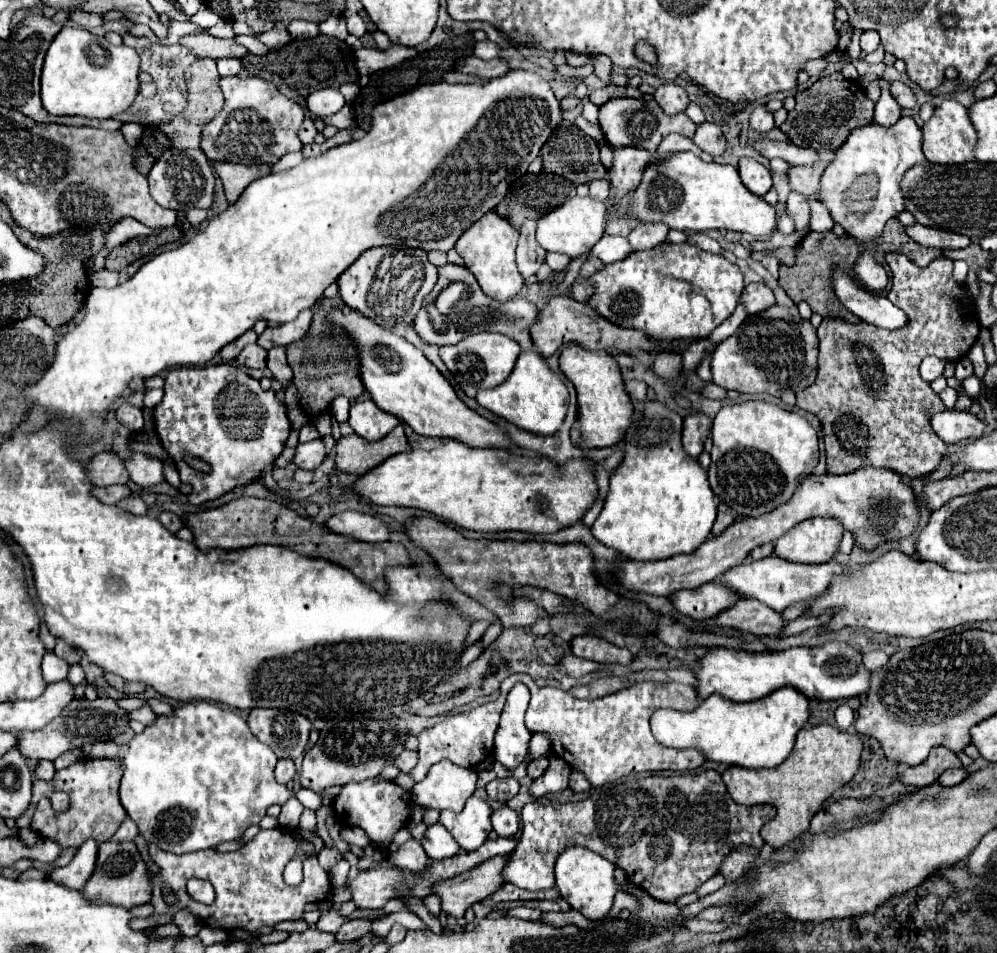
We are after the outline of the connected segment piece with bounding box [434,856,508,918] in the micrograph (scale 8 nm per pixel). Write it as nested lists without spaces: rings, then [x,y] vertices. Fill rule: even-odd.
[[[496,856],[470,872],[436,884],[434,894],[442,898],[442,910],[454,918],[462,918],[468,906],[482,902],[492,892],[500,890],[504,884],[500,872],[504,870],[506,862],[508,856]]]

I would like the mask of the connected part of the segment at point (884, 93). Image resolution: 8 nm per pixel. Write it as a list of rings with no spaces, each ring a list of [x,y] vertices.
[[[874,74],[860,75],[858,81],[863,87],[866,87],[868,83],[876,81],[880,84],[881,96],[880,100],[876,102],[876,112],[874,112],[874,122],[876,124],[882,124],[882,126],[892,126],[900,120],[900,112],[902,108],[898,106],[898,102],[892,98],[890,94],[890,84],[882,77]]]

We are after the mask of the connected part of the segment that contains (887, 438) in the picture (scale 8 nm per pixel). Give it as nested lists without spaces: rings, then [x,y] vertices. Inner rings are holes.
[[[890,252],[886,254],[886,264],[894,274],[892,290],[887,293],[887,298],[905,311],[908,324],[898,330],[882,330],[874,328],[872,324],[848,324],[840,318],[824,318],[818,326],[818,378],[810,388],[796,394],[796,406],[816,414],[822,424],[826,444],[826,468],[830,474],[850,474],[864,466],[884,466],[908,478],[922,478],[934,472],[940,460],[948,454],[946,442],[940,440],[930,426],[930,416],[946,410],[946,406],[942,404],[940,396],[934,394],[930,384],[920,378],[918,366],[926,356],[958,362],[968,354],[980,332],[976,302],[972,300],[966,284],[960,286],[952,278],[952,260],[946,256],[940,256],[926,268],[920,268],[904,254]]]

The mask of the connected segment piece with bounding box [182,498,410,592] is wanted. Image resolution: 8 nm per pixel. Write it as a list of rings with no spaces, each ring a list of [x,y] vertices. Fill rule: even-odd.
[[[236,498],[224,506],[204,510],[204,512],[194,512],[182,518],[182,522],[192,530],[194,542],[200,550],[208,552],[212,548],[222,548],[222,550],[238,550],[254,544],[276,544],[276,546],[286,546],[296,550],[298,554],[304,556],[314,556],[314,558],[326,558],[330,562],[336,562],[350,572],[354,572],[364,584],[370,584],[374,590],[384,592],[386,590],[386,578],[384,570],[388,568],[386,564],[402,564],[410,566],[410,556],[406,548],[400,542],[386,542],[382,546],[378,544],[368,544],[360,540],[352,540],[348,536],[340,536],[330,532],[324,524],[318,524],[310,518],[298,516],[294,510],[272,502],[272,500],[260,500],[260,498]]]

